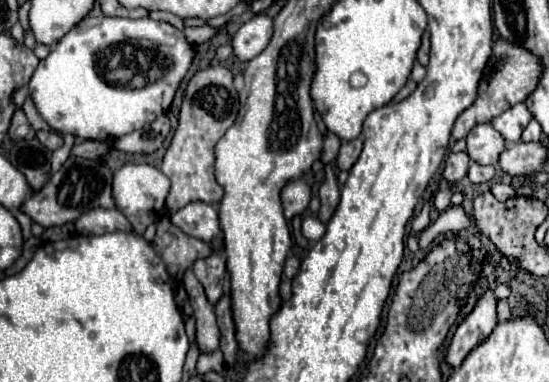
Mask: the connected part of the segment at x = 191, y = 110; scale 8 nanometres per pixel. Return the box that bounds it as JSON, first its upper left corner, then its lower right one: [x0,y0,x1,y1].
[161,66,239,214]

